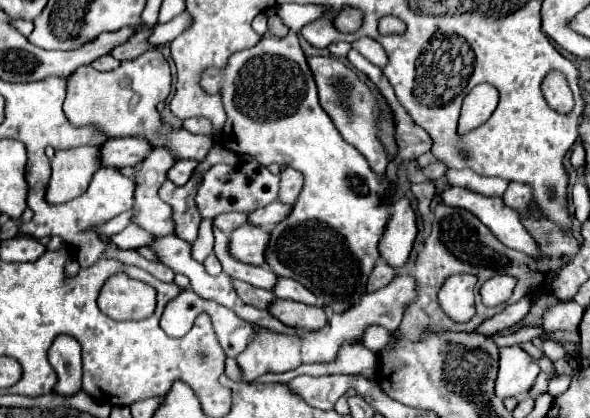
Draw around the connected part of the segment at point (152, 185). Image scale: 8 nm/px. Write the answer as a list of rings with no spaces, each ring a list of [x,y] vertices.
[[[156,146],[136,172],[134,224],[144,226],[144,230],[156,236],[174,234],[172,206],[162,202],[158,196],[160,184],[166,180],[166,172],[174,164],[176,164],[176,158],[172,156],[172,152],[164,146]]]

